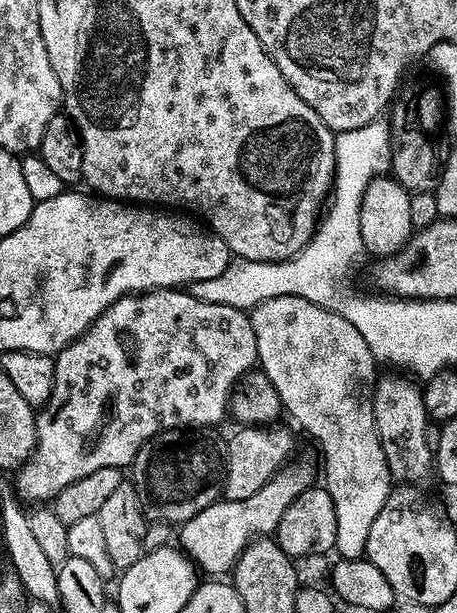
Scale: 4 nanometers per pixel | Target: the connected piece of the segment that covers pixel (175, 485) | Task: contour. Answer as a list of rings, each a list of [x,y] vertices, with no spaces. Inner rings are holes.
[[[214,428],[163,430],[142,445],[132,463],[132,481],[147,519],[181,524],[223,497],[227,439],[218,432]]]

